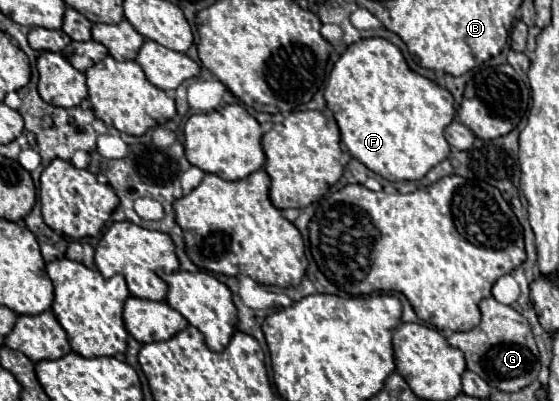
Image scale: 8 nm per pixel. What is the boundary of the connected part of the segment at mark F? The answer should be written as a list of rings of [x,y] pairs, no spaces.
[[[362,39],[352,43],[334,63],[326,89],[326,107],[332,111],[338,127],[342,145],[348,153],[364,163],[376,175],[388,181],[416,181],[422,179],[434,165],[444,161],[450,153],[450,145],[444,139],[444,129],[452,123],[454,99],[450,91],[438,87],[434,81],[408,69],[400,49],[386,39]]]

